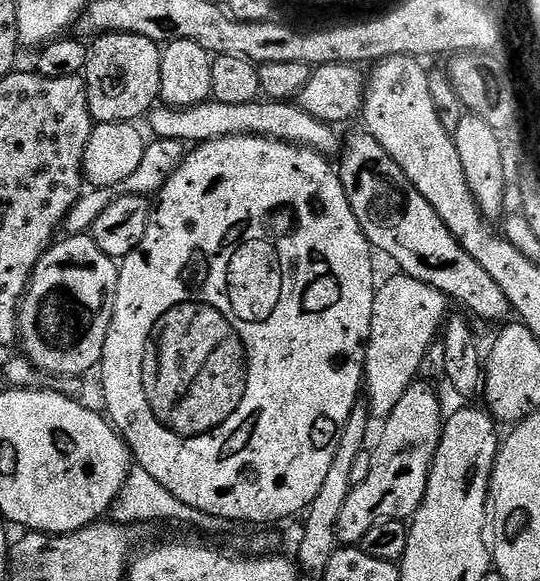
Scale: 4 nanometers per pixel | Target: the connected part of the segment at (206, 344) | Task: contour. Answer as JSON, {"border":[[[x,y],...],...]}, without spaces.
{"border":[[[243,134],[219,138],[213,142],[201,142],[195,148],[189,149],[184,155],[184,163],[170,176],[159,194],[155,195],[150,224],[146,228],[146,236],[142,236],[142,244],[134,248],[119,263],[118,292],[114,300],[114,316],[106,336],[106,348],[102,352],[102,360],[98,367],[100,386],[104,389],[104,406],[107,417],[113,426],[119,430],[124,443],[132,452],[135,465],[158,480],[174,497],[191,508],[201,509],[210,516],[224,517],[226,520],[238,521],[243,524],[253,522],[256,528],[264,528],[267,522],[280,522],[283,518],[292,518],[295,514],[303,515],[312,505],[314,496],[322,489],[326,476],[330,473],[330,464],[334,464],[334,456],[338,452],[338,444],[342,440],[342,432],[346,428],[346,420],[350,420],[350,412],[358,405],[362,387],[365,385],[365,345],[370,336],[371,313],[374,307],[375,294],[378,289],[376,270],[372,267],[374,251],[368,243],[368,237],[362,232],[354,212],[350,208],[350,200],[346,200],[346,192],[340,183],[340,175],[334,169],[325,155],[306,146],[294,146],[291,142],[279,142],[274,138],[260,138],[257,134]]]}

